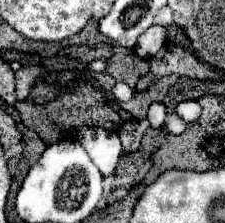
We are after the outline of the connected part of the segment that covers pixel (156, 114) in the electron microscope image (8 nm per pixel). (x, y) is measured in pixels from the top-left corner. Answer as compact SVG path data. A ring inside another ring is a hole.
M155 101L155 103L151 103L149 113L147 113L147 119L149 119L149 123L151 123L151 127L153 127L153 129L163 127L165 115L167 115L167 109L165 109L165 105L163 105L163 103L157 103L157 101Z

